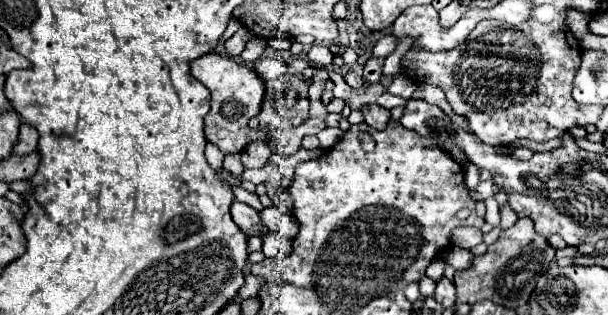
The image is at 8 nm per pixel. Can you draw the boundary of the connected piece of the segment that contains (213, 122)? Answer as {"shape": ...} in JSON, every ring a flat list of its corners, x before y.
{"shape":[[209,52,191,62,191,74,211,90,211,110,205,116,205,136,209,142,213,142,223,154,241,152,253,140,269,142,267,134,249,130,247,126,247,122,257,116,257,110,261,110,261,100,265,94,265,82,257,72,245,64,237,64,229,56]]}

